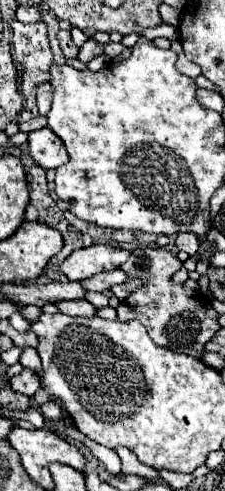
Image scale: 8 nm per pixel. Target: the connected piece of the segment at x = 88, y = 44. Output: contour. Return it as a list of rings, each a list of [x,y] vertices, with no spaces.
[[[93,37],[91,39],[87,39],[85,43],[83,43],[83,47],[81,47],[81,51],[79,51],[79,59],[83,61],[83,63],[87,63],[89,59],[93,59],[93,57],[97,57],[97,55],[101,55],[103,53],[103,45],[99,45]]]

